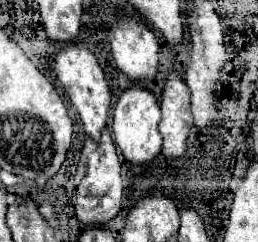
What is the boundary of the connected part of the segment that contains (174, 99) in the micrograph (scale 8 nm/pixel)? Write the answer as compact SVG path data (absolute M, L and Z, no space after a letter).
M170 73L162 89L162 121L160 135L164 139L164 155L180 157L186 151L186 139L190 133L192 111L190 91L178 73Z

